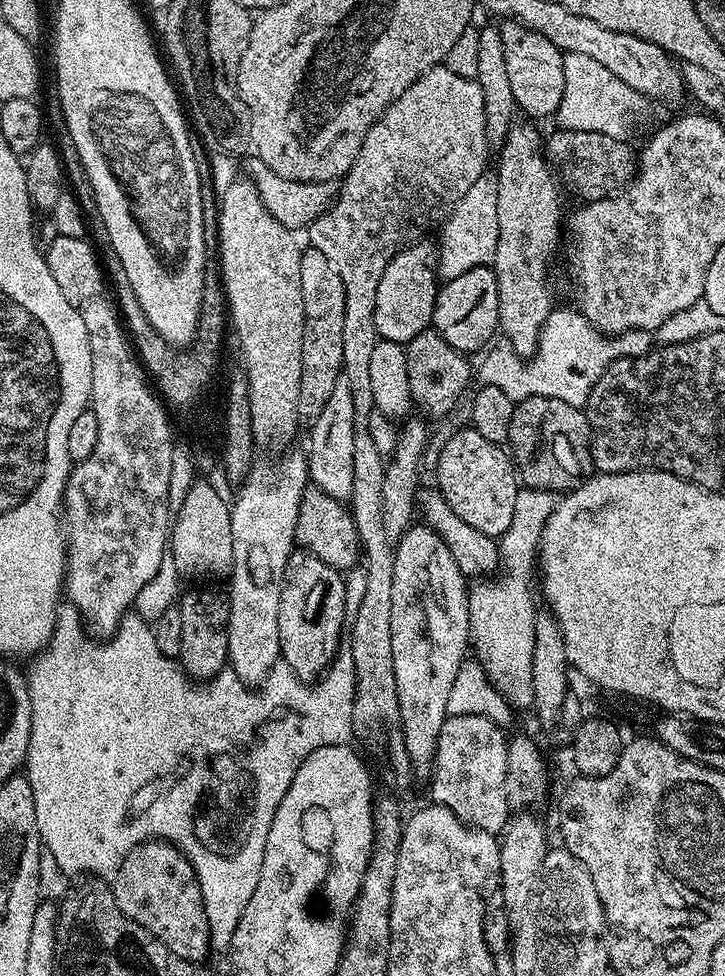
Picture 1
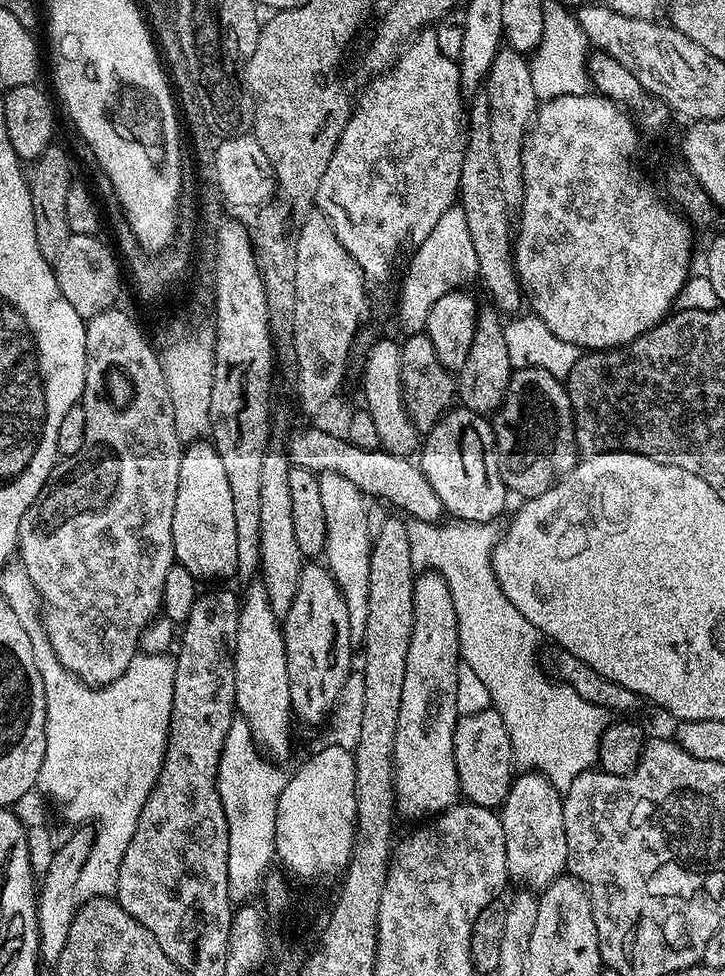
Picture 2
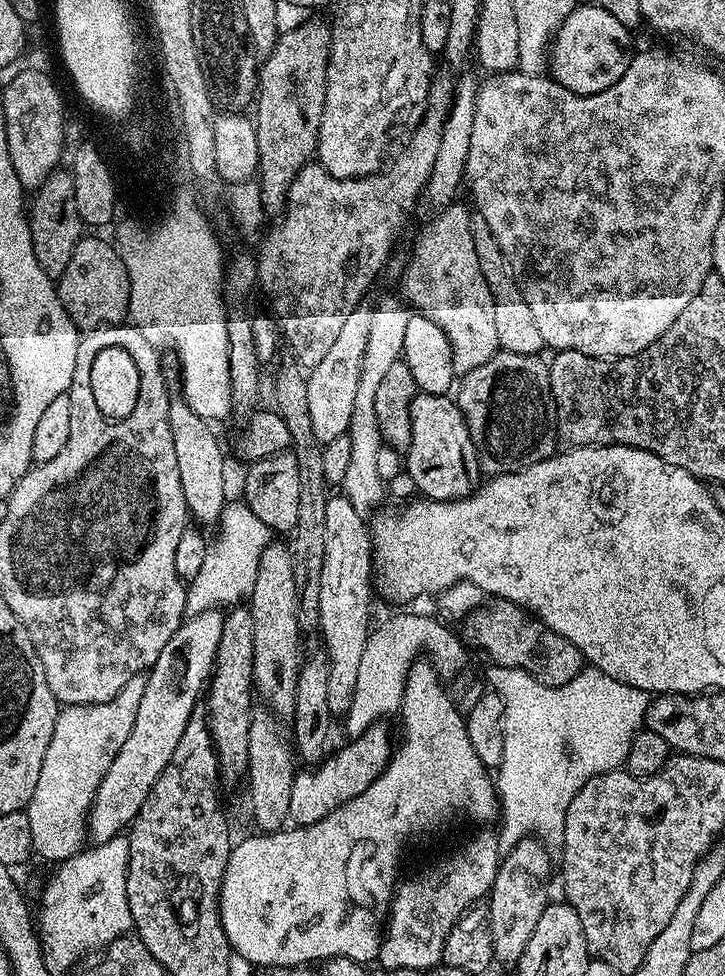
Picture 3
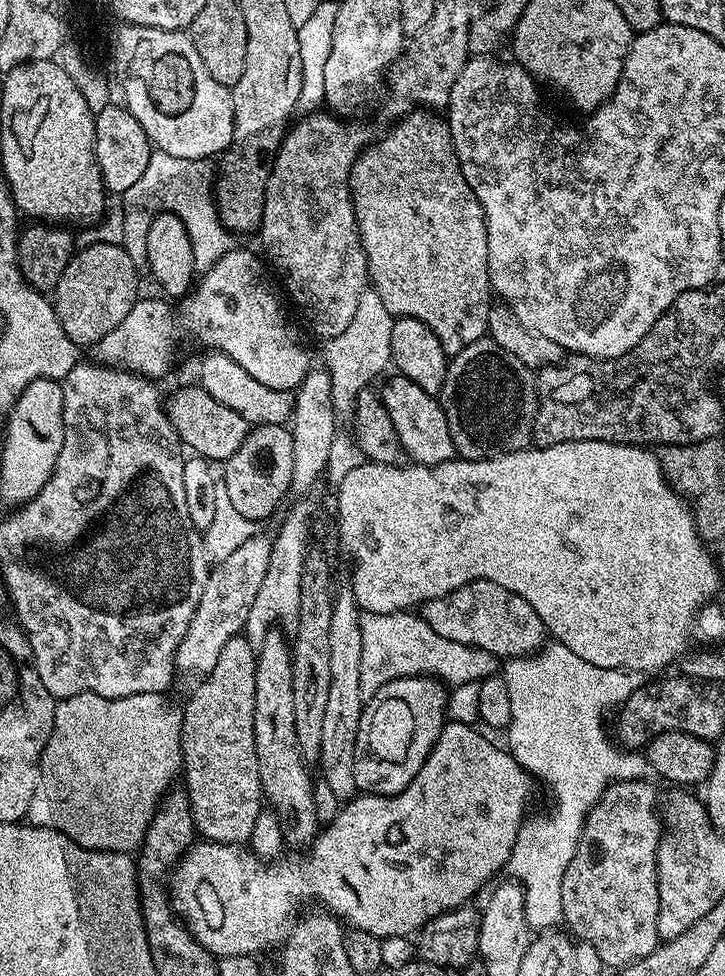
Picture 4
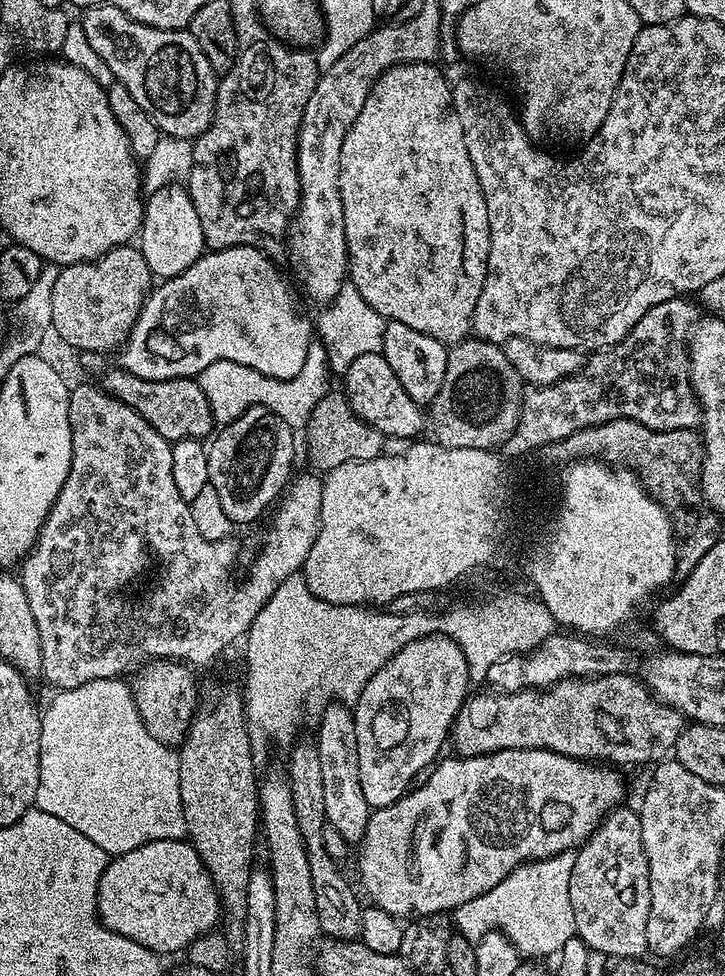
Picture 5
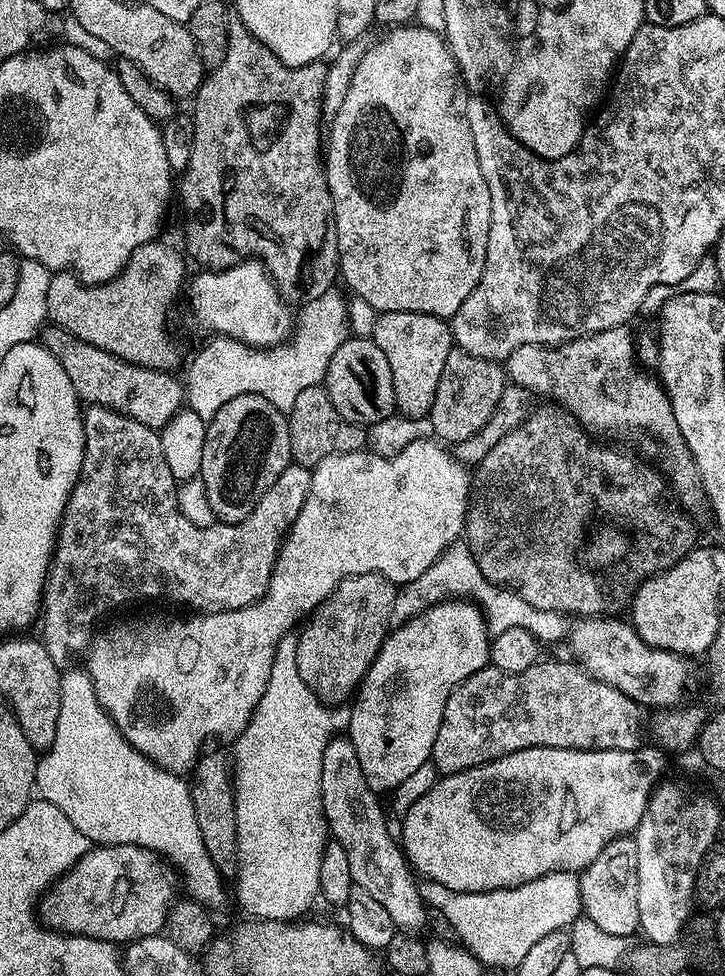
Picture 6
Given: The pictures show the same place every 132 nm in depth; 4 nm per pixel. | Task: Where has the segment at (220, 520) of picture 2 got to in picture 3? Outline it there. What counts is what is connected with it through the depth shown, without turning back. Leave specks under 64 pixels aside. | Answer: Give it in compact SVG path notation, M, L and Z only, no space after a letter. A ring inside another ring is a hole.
M166 360L161 363L163 378L167 384L169 407L170 434L173 435L174 454L177 455L179 478L182 481L183 496L186 498L189 515L201 525L215 525L221 510L226 503L224 486L224 454L217 436L209 421L206 421L194 410L190 409L182 397L180 387L180 369L175 361Z

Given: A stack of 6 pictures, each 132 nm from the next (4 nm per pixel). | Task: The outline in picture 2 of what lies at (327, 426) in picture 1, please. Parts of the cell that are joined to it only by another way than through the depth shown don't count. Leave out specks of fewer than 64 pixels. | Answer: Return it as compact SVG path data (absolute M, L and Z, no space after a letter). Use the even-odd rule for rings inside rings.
M334 472L319 473L318 494L322 498L322 514L326 514L326 538L322 553L323 563L334 578L340 597L344 600L344 609L350 622L350 638L353 642L364 639L366 614L368 613L368 595L370 594L370 550L373 533L368 532L368 508L364 493L354 486L354 482L342 478Z

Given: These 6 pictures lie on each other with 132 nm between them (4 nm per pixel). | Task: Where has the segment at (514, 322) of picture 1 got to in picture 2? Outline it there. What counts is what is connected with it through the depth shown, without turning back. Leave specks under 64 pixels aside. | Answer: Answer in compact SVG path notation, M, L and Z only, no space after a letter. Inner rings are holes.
M507 46L501 47L487 74L486 95L490 110L490 139L494 145L494 158L498 158L498 170L502 174L502 194L509 205L516 206L519 205L522 191L524 142L532 121L536 119L538 107L532 70L523 53Z

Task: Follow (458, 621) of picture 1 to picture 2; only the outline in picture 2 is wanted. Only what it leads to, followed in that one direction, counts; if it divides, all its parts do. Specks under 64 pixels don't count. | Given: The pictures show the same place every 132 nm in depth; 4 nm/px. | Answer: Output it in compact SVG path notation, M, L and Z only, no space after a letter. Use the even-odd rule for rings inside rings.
M424 570L414 586L414 630L406 650L406 678L402 678L402 706L394 734L396 808L399 815L439 814L461 799L454 766L454 730L458 719L456 695L460 689L460 643L454 598L446 578Z

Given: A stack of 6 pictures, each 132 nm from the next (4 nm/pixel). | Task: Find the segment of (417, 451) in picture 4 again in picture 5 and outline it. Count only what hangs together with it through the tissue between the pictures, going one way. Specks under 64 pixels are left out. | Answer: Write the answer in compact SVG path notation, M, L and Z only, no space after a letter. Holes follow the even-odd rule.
M371 352L370 354L362 354L362 358L354 358L354 362L350 362L350 370L346 370L342 373L342 380L344 380L344 385L342 385L342 391L344 397L348 399L348 405L350 406L350 410L354 410L354 414L358 418L362 418L365 422L367 422L370 426L374 426L374 430L378 430L383 434L385 438L392 438L392 436L397 436L400 440L408 440L411 441L413 438L411 436L416 436L420 431L425 431L426 428L426 412L421 405L416 404L414 402L414 398L410 398L410 394L406 394L406 390L402 390L402 382L398 382L398 374L394 374L394 370L390 370L390 362L386 362L386 358L380 352Z

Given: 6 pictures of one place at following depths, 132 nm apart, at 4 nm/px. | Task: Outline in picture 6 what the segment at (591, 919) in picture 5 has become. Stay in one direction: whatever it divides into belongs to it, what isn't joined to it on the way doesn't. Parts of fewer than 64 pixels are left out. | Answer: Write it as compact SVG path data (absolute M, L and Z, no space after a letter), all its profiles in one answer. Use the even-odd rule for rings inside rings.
M631 835L620 836L616 840L611 840L590 862L590 866L585 868L578 876L578 893L580 892L580 904L584 907L583 915L593 920L594 925L599 930L604 930L606 934L632 938L637 935L640 919L638 918L638 846Z

